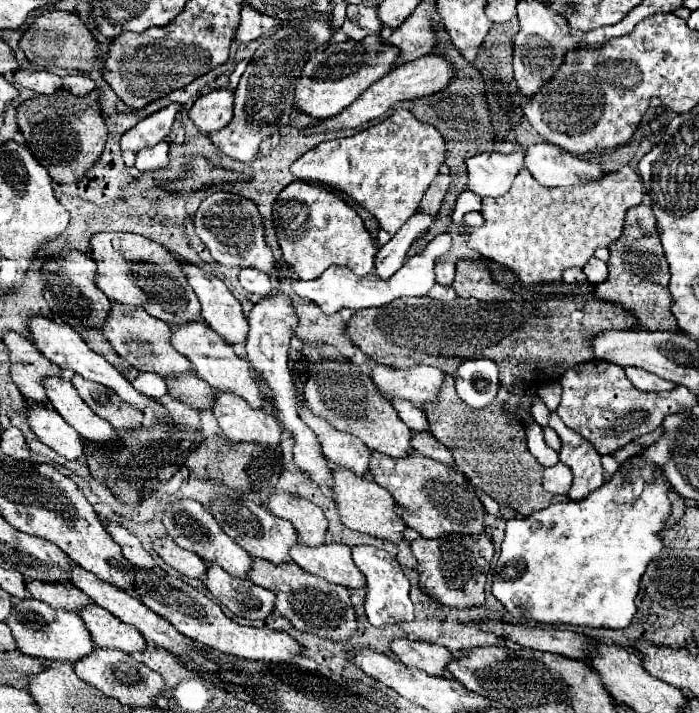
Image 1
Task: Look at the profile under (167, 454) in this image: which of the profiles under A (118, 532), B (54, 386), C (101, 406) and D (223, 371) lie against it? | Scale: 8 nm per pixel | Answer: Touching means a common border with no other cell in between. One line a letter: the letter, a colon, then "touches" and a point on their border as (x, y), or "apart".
A: apart
B: touches (101, 442)
C: touches (128, 428)
D: apart

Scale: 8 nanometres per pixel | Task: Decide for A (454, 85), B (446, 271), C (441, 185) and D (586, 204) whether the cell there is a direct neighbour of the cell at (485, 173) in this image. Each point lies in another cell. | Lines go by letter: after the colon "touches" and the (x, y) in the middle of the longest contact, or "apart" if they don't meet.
A: touches (473, 156)
B: apart
C: apart
D: touches (507, 190)

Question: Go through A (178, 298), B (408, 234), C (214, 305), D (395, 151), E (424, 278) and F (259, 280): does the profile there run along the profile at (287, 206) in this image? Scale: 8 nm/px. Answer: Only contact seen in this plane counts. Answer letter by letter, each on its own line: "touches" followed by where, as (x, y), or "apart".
A: apart
B: touches (374, 258)
C: apart
D: touches (318, 183)
E: touches (331, 266)
F: apart

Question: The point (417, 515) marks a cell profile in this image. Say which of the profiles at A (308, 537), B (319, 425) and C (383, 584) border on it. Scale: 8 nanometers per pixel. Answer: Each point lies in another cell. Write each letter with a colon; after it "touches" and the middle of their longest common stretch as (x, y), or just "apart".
A: apart
B: touches (368, 462)
C: apart

